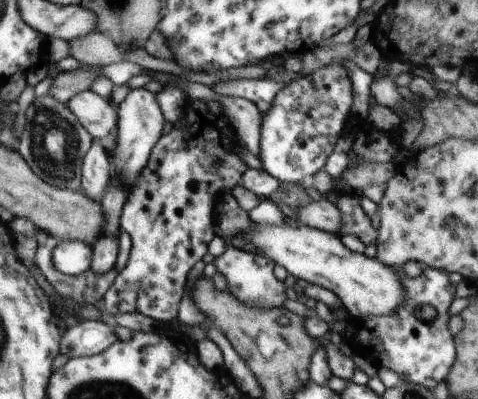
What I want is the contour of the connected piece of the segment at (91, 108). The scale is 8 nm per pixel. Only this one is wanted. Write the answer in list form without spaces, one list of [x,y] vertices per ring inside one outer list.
[[[91,90],[70,97],[66,106],[87,133],[97,141],[117,128],[117,107]]]

